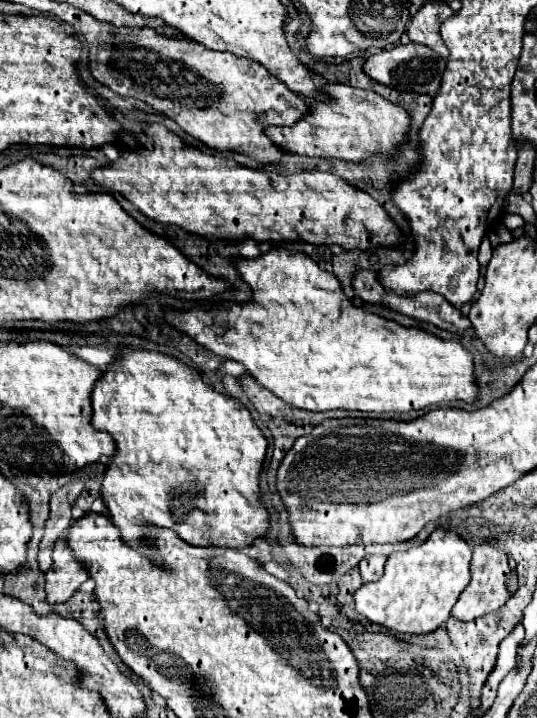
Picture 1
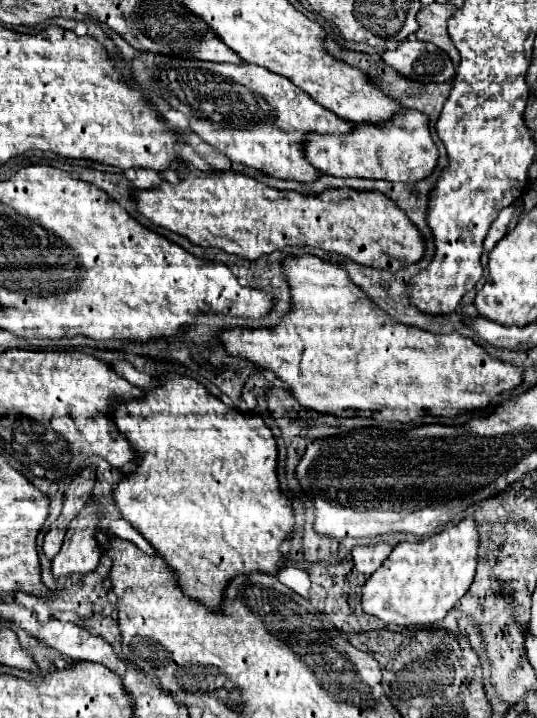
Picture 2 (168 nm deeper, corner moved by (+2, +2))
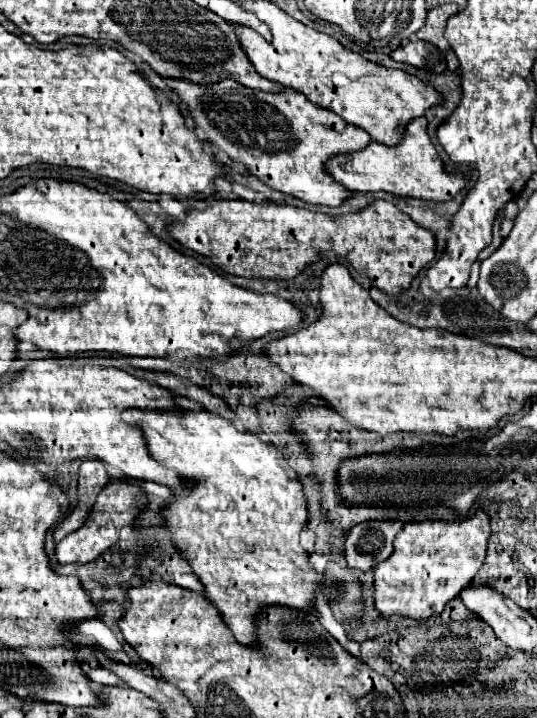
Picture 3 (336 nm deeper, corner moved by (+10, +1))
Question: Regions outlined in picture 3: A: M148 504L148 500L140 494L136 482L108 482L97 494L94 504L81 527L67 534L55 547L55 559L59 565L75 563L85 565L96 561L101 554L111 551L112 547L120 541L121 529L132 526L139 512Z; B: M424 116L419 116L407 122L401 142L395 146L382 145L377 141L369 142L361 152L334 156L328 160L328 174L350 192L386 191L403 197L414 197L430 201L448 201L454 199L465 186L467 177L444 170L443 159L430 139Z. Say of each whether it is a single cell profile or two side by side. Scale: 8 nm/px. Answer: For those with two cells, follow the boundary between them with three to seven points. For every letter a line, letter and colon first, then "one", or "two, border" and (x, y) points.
A: one
B: one

